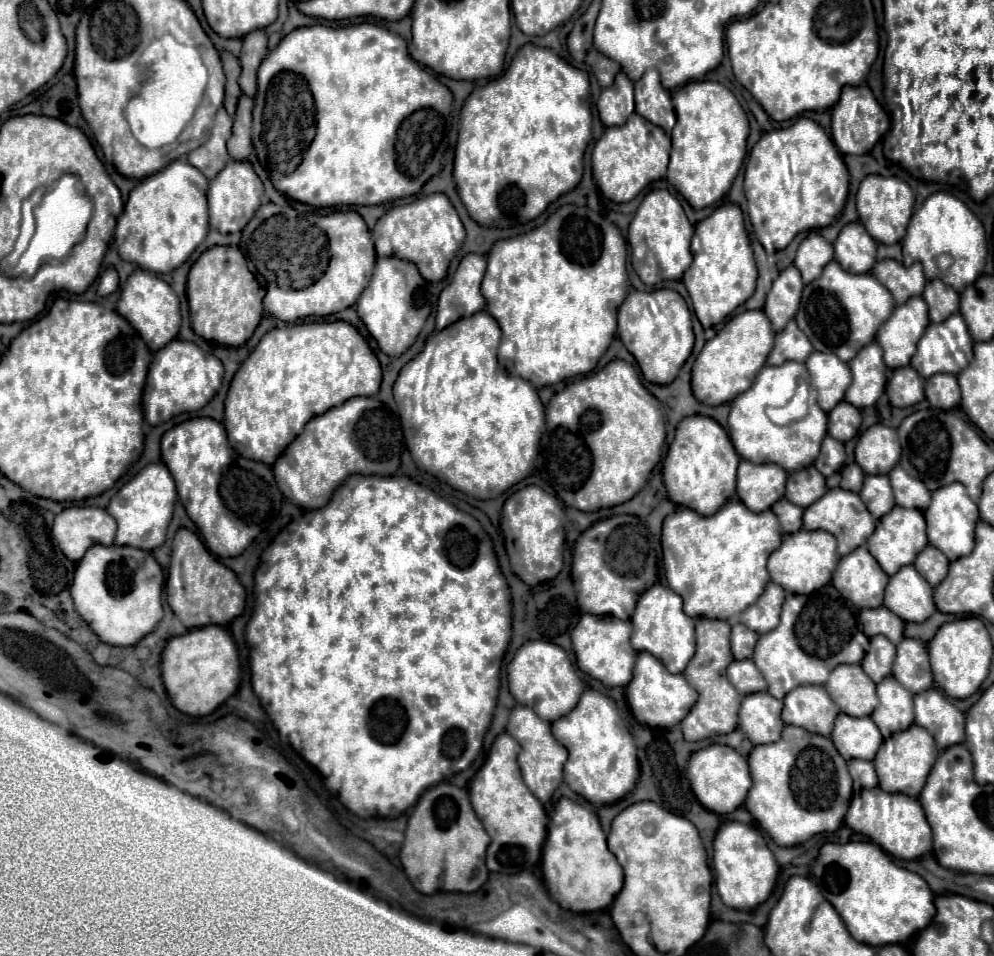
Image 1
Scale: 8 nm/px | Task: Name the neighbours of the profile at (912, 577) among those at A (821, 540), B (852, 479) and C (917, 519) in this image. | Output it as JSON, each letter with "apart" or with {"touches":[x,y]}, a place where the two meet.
{"A":"apart","B":"apart","C":{"touches":[900,569]}}

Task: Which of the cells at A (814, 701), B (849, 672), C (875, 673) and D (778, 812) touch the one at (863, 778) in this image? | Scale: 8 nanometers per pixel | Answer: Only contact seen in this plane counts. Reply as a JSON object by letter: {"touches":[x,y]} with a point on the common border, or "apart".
{"A":"apart","B":"apart","C":"apart","D":{"touches":[850,776]}}

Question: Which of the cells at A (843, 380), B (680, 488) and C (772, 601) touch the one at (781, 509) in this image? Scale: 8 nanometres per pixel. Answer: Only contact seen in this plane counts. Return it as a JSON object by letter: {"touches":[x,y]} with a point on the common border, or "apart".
{"A":"apart","B":"apart","C":"apart"}

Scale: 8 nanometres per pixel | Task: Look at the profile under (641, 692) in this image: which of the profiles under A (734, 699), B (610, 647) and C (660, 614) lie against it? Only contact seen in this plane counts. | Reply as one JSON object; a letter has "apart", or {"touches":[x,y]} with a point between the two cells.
{"A":{"touches":[695,691]},"B":{"touches":[633,669]},"C":{"touches":[660,661]}}

